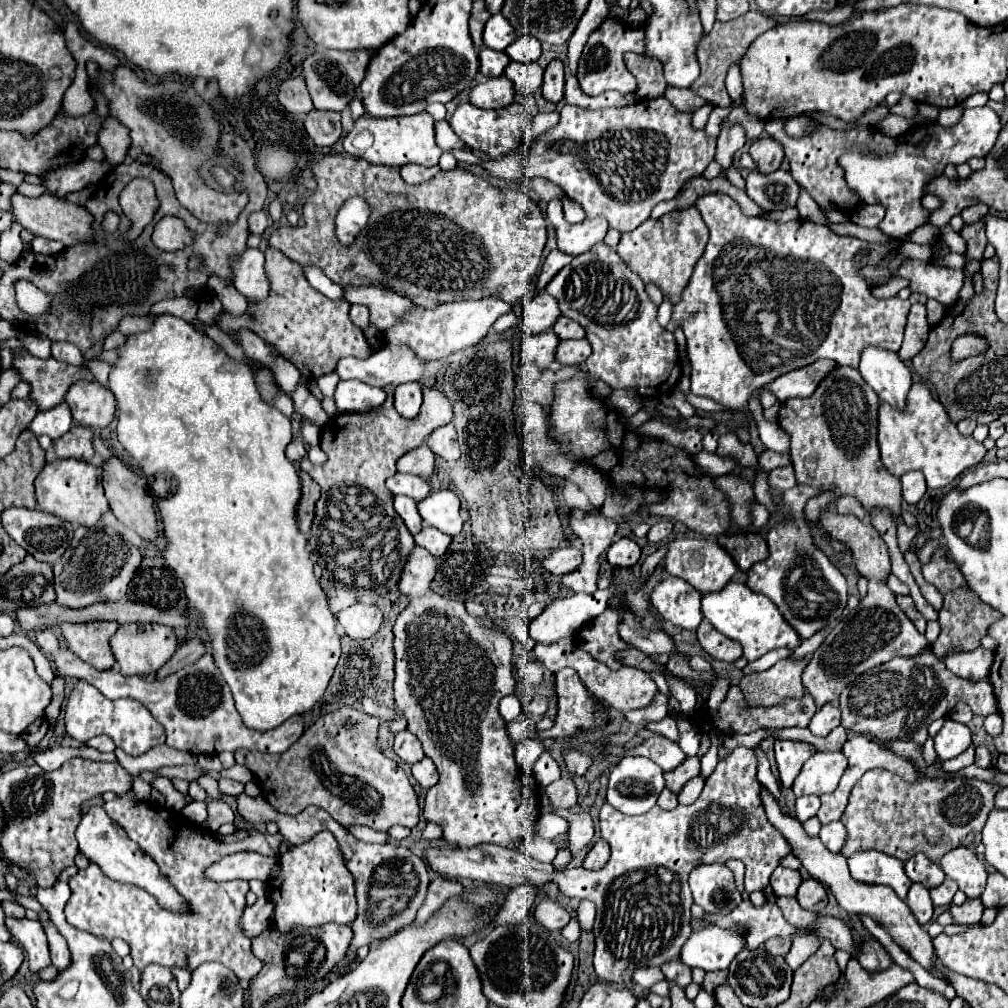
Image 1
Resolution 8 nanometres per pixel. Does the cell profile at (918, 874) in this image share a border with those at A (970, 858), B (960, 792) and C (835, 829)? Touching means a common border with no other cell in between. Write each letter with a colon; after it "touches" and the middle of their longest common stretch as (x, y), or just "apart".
A: touches (941, 869)
B: touches (923, 854)
C: apart

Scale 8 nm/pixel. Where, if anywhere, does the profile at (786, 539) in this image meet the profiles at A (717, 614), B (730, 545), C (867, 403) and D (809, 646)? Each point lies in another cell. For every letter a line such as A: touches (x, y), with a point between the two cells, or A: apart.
A: touches (776, 609)
B: touches (768, 553)
C: touches (810, 498)
D: touches (814, 634)

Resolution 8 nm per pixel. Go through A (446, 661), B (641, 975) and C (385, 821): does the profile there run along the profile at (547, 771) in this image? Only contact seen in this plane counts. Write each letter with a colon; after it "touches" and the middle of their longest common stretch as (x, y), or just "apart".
A: touches (534, 778)
B: apart
C: apart

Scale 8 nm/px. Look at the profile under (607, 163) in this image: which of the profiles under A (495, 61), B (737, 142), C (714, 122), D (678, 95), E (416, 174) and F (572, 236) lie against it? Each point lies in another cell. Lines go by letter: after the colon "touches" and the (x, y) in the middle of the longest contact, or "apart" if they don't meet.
A: apart
B: touches (716, 149)
C: touches (707, 135)
D: touches (674, 106)
E: apart
F: touches (598, 216)

